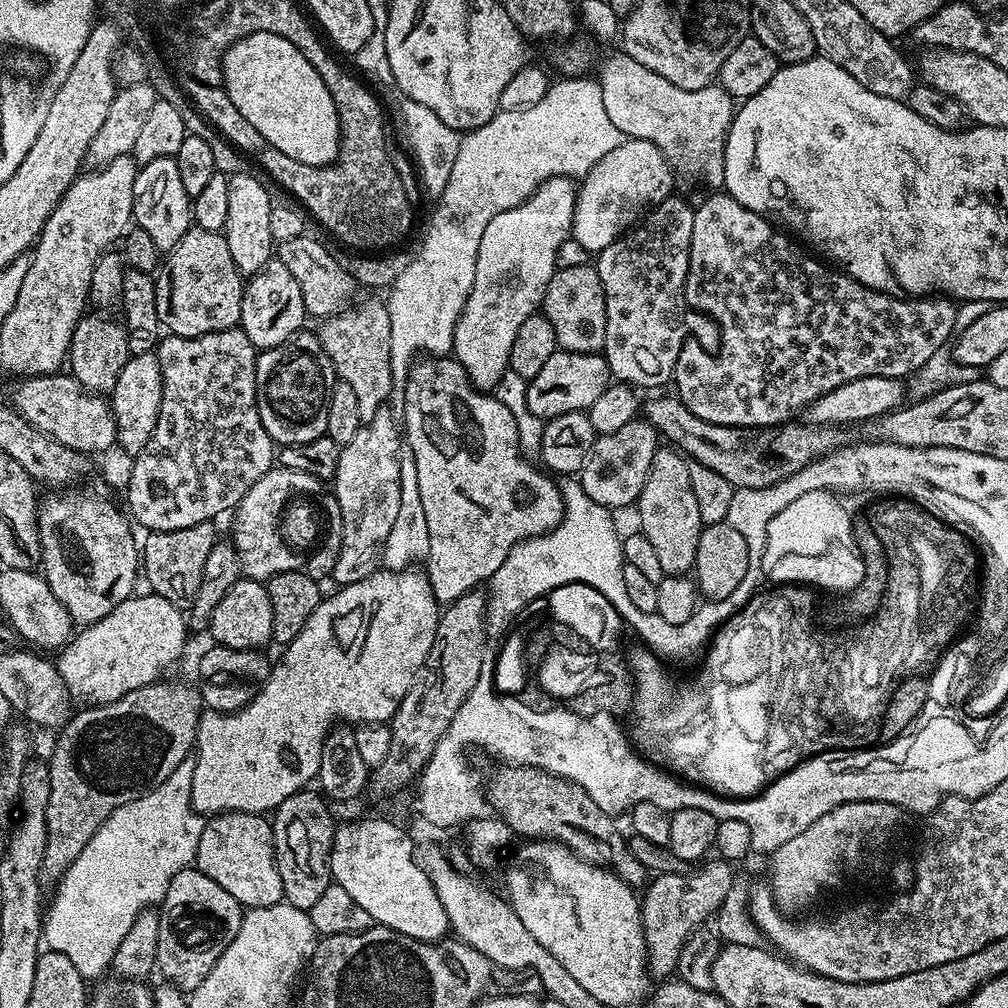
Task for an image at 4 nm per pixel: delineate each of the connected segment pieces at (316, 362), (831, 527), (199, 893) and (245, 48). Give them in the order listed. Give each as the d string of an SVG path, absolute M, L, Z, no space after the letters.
M301 330L284 344L263 349L256 358L256 405L258 406L258 414L262 418L262 426L266 426L266 434L270 434L272 443L276 446L305 444L306 442L314 442L314 438L322 438L326 435L326 414L330 410L330 394L334 390L338 377L334 366L330 362L330 358L326 354L326 350L322 350L322 342L320 341L319 335L317 335L315 331L308 331L309 330Z
M814 490L790 502L770 520L761 572L767 581L784 586L816 586L836 594L861 584L864 560L854 540L853 515L839 500L833 492Z
M184 868L170 882L158 908L158 954L156 968L163 979L185 994L202 986L206 974L214 970L214 962L222 958L222 950L234 942L234 934L242 926L245 909L214 878L206 878L199 868Z
M254 32L234 42L227 50L220 66L223 72L222 87L228 93L230 102L238 106L238 114L270 142L286 158L294 158L294 162L327 168L340 153L340 119L334 106L334 98L330 98L330 90L326 90L326 82L322 82L322 74L314 70L314 66L302 56L301 50L291 42L286 42L278 34Z

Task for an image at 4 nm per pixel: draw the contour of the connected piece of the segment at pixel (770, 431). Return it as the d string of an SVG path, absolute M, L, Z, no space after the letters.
M675 394L660 396L657 400L645 399L642 416L656 427L663 439L664 436L668 439L665 441L669 445L682 450L683 455L695 463L710 466L710 470L722 474L722 478L726 478L733 489L774 486L790 478L790 474L798 474L798 470L810 466L810 462L819 456L827 456L835 448L845 447L846 444L845 429L840 426L784 422L771 428L735 428L706 422L691 412Z

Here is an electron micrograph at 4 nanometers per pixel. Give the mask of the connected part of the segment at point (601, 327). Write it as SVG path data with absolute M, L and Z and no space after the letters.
M586 263L554 273L544 295L542 314L554 326L556 343L563 351L599 353L606 338L606 302L595 267Z

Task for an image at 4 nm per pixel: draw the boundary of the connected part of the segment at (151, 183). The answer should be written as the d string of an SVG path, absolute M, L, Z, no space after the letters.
M175 156L154 158L154 162L139 165L134 178L132 219L135 227L150 234L150 239L161 254L171 252L174 246L178 246L178 242L182 242L182 234L186 234L193 227L190 197L182 186Z

